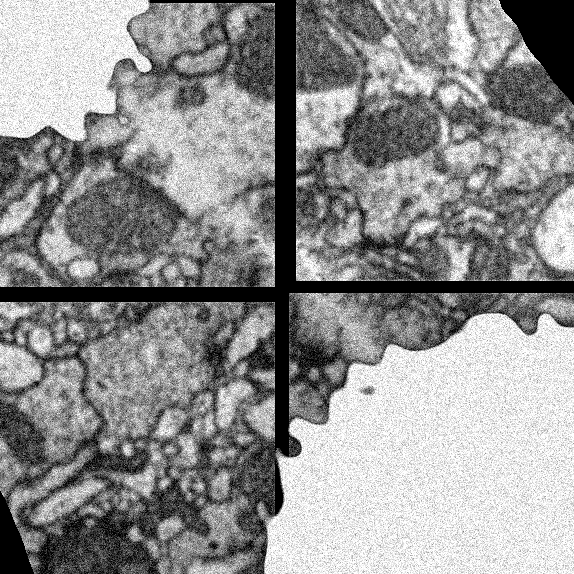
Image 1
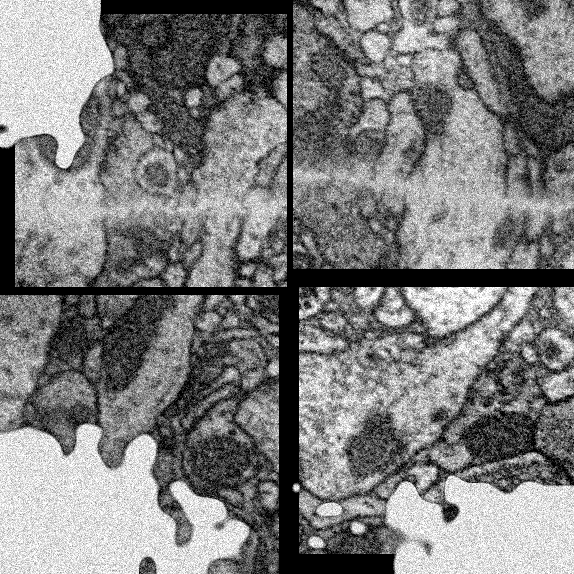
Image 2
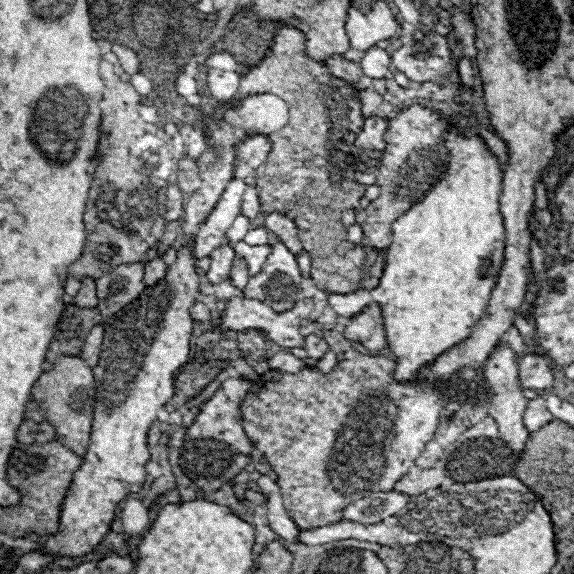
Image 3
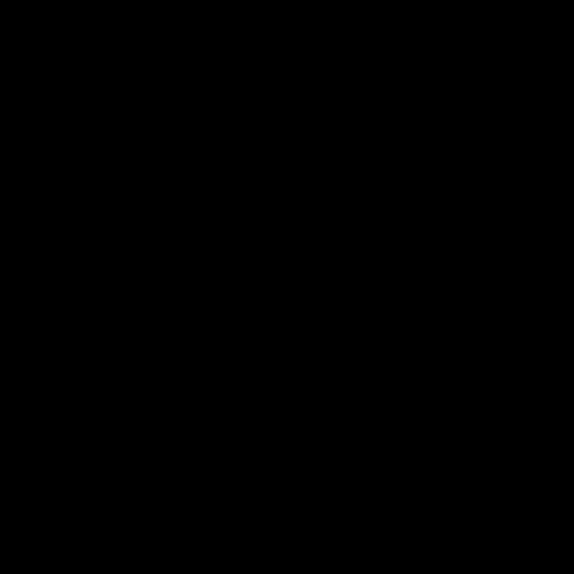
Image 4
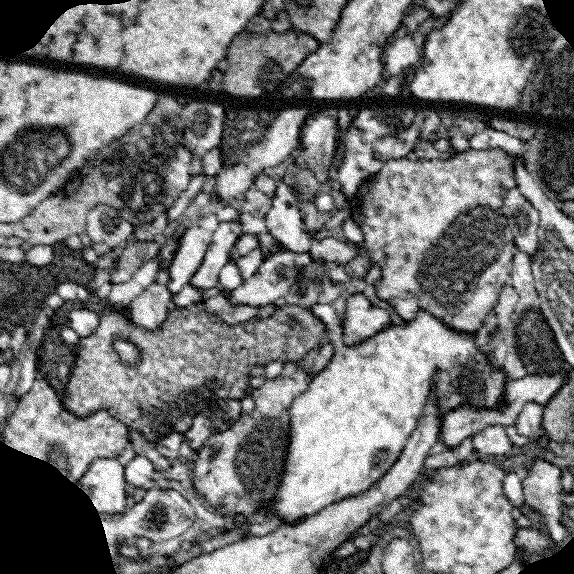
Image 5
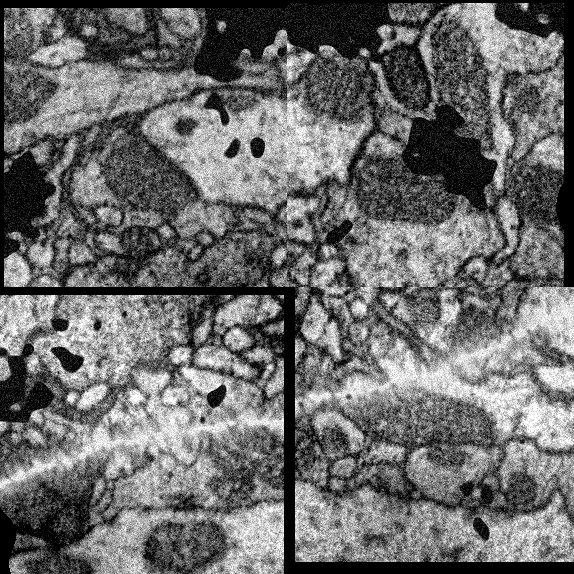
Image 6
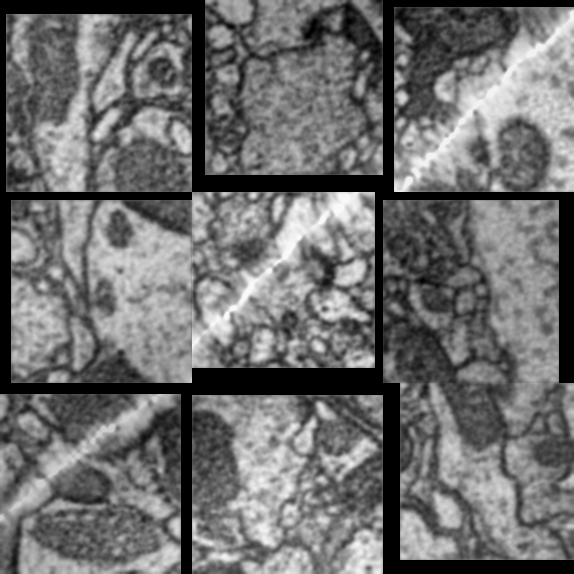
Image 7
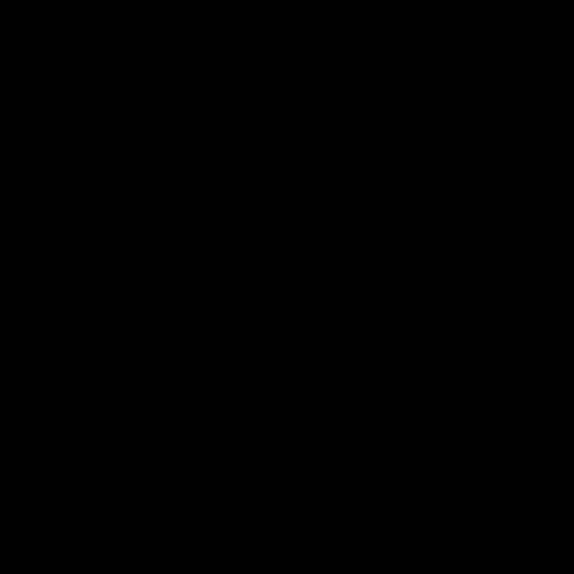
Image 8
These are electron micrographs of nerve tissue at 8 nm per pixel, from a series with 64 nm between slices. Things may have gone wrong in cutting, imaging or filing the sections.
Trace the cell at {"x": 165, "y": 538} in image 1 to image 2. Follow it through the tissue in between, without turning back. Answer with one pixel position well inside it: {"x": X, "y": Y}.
{"x": 139, "y": 101}

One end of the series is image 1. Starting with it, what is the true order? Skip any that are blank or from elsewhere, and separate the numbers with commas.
1, 7, 6, 5, 3, 2

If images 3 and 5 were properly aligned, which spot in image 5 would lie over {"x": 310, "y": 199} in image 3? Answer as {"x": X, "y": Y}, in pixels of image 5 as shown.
{"x": 224, "y": 347}

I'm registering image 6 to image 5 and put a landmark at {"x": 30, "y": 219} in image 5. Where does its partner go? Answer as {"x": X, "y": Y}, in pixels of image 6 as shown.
{"x": 135, "y": 502}

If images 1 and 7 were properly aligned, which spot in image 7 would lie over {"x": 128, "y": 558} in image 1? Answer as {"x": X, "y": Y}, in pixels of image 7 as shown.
{"x": 452, "y": 36}

